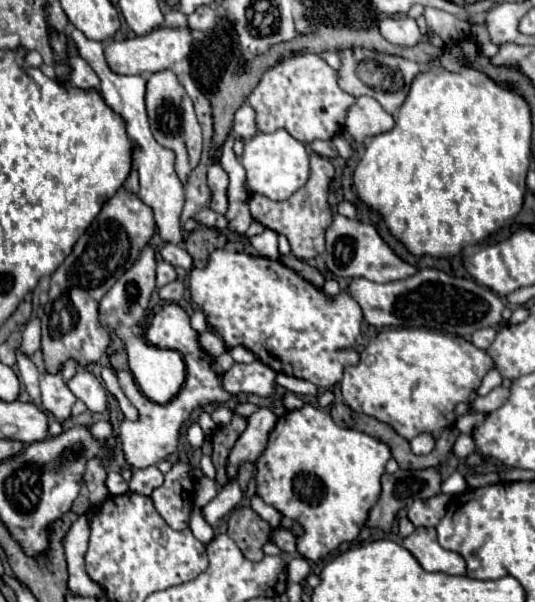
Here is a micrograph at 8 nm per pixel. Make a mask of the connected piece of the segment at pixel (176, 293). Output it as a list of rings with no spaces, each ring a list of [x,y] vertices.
[[[173,281],[173,283],[165,285],[163,289],[159,289],[159,297],[163,301],[169,301],[169,303],[179,303],[181,297],[183,297],[183,291],[185,291],[183,283],[181,281]]]

